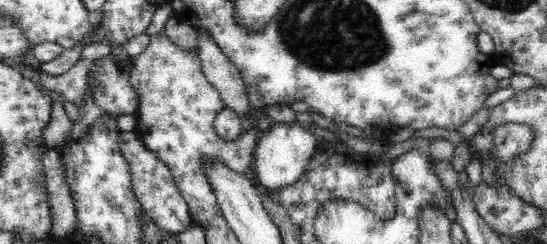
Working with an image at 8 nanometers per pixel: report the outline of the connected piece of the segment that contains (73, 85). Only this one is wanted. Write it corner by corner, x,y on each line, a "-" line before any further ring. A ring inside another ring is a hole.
78,59
74,66
64,72
64,74
50,75
38,70
40,81
43,87
58,92
72,102
76,107
84,106
84,97
87,94
89,85
87,84
88,73
90,70
85,64
84,59

